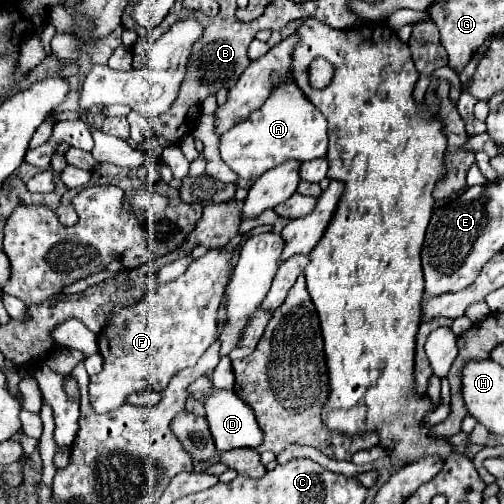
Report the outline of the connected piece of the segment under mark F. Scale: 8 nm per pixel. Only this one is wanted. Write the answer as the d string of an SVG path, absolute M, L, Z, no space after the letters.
M235 246L231 250L225 250L225 248L209 250L205 256L193 260L177 280L159 286L155 292L149 292L133 306L113 312L107 328L97 338L99 354L103 356L103 370L89 378L91 380L89 402L95 412L103 414L121 406L131 392L141 392L141 390L163 392L179 370L197 364L197 360L205 354L211 342L217 340L217 310L225 292L225 284L233 270L231 260L239 252L241 252L241 246Z

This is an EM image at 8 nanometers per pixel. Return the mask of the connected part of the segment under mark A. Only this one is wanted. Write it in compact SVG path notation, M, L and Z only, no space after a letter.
M281 84L257 112L220 136L219 151L225 164L235 170L239 178L255 180L289 158L307 162L325 156L327 120L295 84Z

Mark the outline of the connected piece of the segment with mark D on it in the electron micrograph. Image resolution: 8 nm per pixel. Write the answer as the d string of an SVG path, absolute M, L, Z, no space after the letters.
M213 386L209 392L203 392L203 398L209 430L219 452L243 446L257 448L261 444L263 434L251 408L233 390Z

